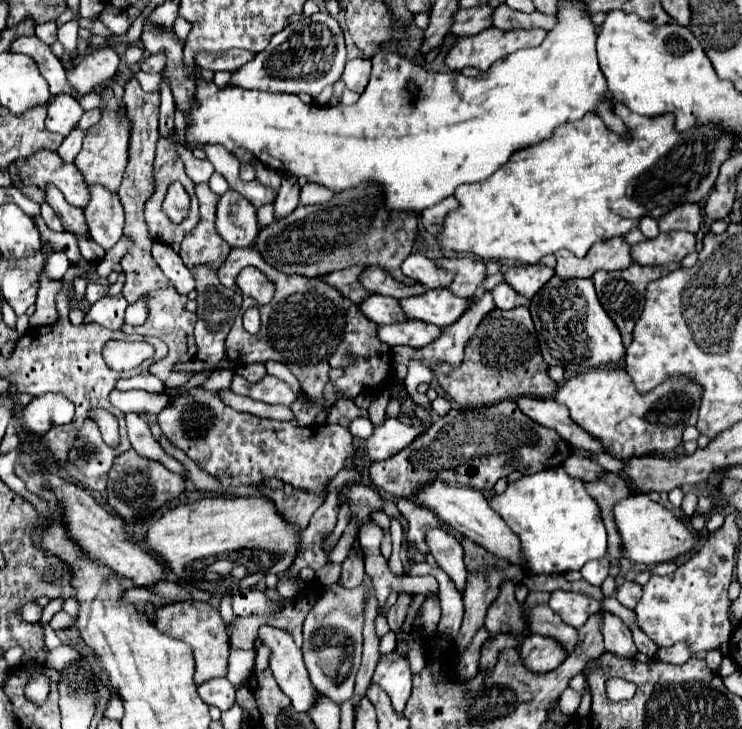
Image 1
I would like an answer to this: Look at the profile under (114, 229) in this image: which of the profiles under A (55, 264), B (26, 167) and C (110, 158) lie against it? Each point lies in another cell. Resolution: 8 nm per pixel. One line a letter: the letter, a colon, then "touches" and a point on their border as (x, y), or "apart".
A: apart
B: touches (90, 198)
C: touches (104, 186)

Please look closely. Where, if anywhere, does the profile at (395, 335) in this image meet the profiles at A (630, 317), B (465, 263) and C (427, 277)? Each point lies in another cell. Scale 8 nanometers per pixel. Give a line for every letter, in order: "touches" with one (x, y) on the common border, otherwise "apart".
A: apart
B: apart
C: apart

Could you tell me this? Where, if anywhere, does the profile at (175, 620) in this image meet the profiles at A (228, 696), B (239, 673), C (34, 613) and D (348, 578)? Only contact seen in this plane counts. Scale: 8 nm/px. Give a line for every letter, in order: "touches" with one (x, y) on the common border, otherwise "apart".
A: touches (210, 679)
B: touches (228, 663)
C: apart
D: apart

